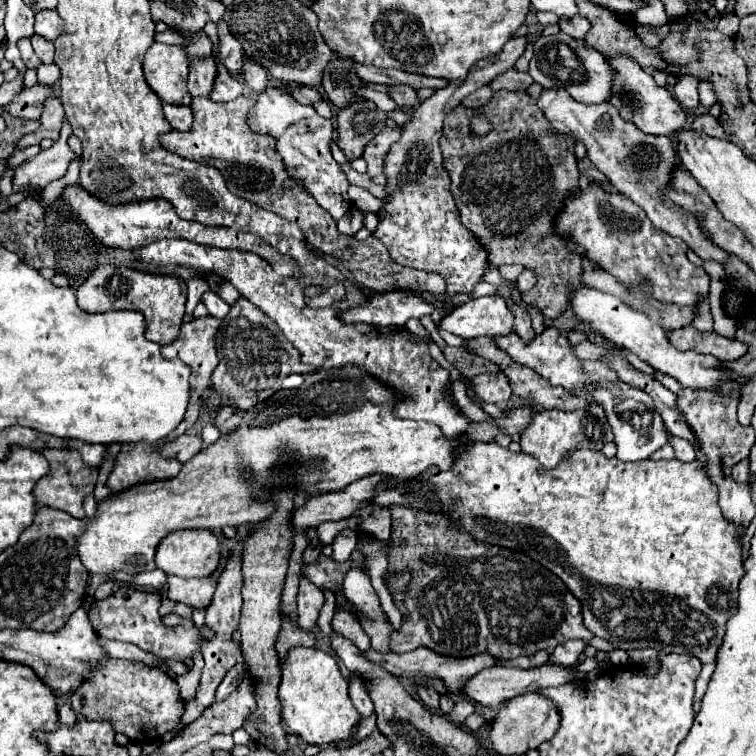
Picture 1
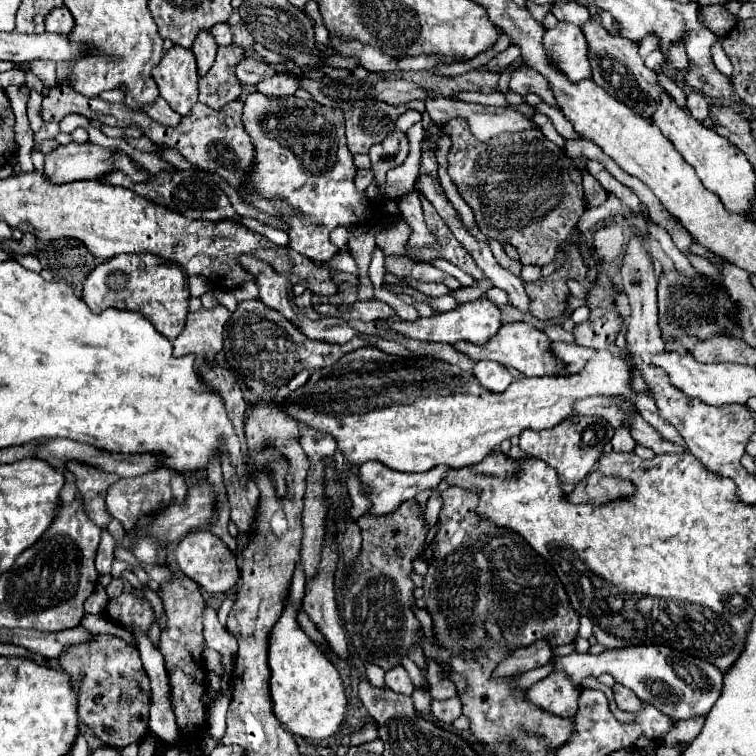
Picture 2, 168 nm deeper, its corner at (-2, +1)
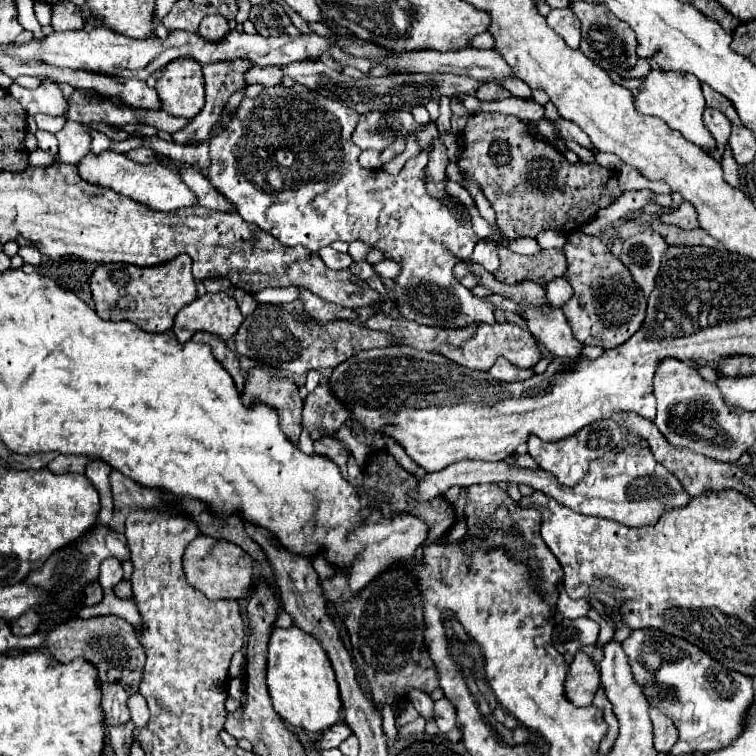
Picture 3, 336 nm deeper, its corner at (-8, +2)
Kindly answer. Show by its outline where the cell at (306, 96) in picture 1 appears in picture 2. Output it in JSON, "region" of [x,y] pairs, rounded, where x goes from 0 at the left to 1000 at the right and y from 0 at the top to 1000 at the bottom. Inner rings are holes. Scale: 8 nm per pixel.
{"region":[[[362,99],[357,104],[339,110],[339,118],[357,128],[376,128],[376,126],[389,126],[389,120],[394,118],[394,110],[384,99]]]}

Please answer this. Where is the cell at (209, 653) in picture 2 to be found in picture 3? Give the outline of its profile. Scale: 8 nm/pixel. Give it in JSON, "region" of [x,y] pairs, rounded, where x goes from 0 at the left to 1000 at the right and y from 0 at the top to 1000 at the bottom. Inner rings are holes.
{"region":[[[312,862],[312,865],[307,868],[302,892],[304,892],[304,897],[315,897],[315,894],[323,892],[323,886],[325,886],[325,870],[323,870],[323,862]]]}

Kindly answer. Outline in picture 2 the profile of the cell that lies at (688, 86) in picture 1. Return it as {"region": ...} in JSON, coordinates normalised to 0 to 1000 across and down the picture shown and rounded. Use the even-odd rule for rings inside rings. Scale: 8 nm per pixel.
{"region":[[[921,120],[910,123],[910,128],[907,128],[907,139],[910,139],[910,144],[913,144],[913,149],[918,152],[921,160],[929,163],[931,157],[937,157],[939,144],[937,144],[937,131],[934,131],[931,126],[923,126]]]}

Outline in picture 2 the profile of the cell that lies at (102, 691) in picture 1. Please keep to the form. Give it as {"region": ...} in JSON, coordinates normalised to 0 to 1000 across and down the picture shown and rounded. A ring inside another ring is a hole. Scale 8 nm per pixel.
{"region":[[[124,840],[116,851],[87,856],[79,869],[79,882],[95,893],[95,903],[106,909],[106,951],[124,967],[124,972],[146,988],[167,988],[172,983],[185,983],[196,967],[196,898],[188,888],[188,874],[183,872],[183,858],[151,840]]]}

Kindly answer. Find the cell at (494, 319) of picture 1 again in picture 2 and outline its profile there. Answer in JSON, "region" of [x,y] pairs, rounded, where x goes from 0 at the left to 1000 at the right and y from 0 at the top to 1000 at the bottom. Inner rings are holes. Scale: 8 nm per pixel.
{"region":[[[632,396],[624,401],[611,401],[601,411],[579,414],[574,419],[561,419],[548,425],[524,425],[519,427],[519,435],[553,451],[574,451],[574,454],[595,454],[595,456],[603,451],[622,451],[622,454],[638,456],[643,454],[643,448],[648,448],[648,443],[653,443],[653,438],[659,438],[661,430],[664,427],[661,427],[659,406],[646,396]]]}

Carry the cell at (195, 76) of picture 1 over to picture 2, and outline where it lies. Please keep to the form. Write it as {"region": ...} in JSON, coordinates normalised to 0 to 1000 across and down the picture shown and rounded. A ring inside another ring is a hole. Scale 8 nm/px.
{"region":[[[275,38],[265,41],[257,60],[254,60],[254,70],[259,73],[265,99],[272,99],[272,94],[278,94],[278,89],[280,89],[280,83],[286,78],[286,67],[288,67],[288,57],[280,49],[280,44]]]}

